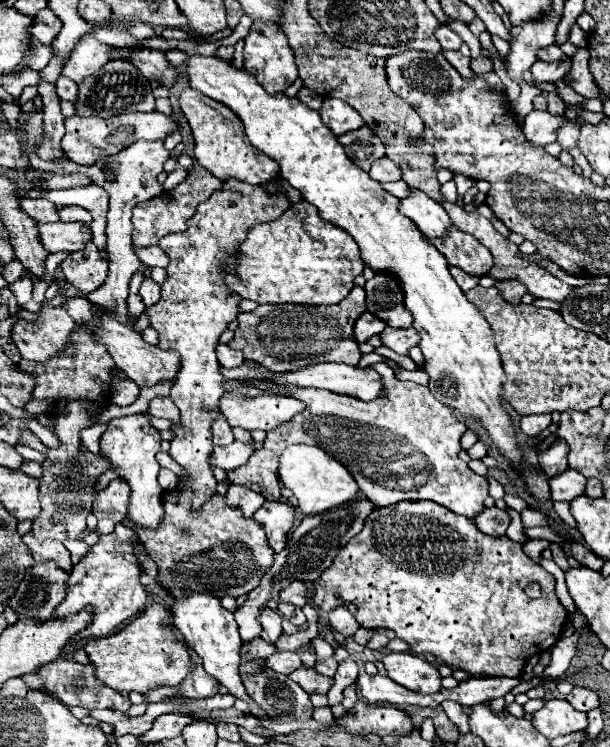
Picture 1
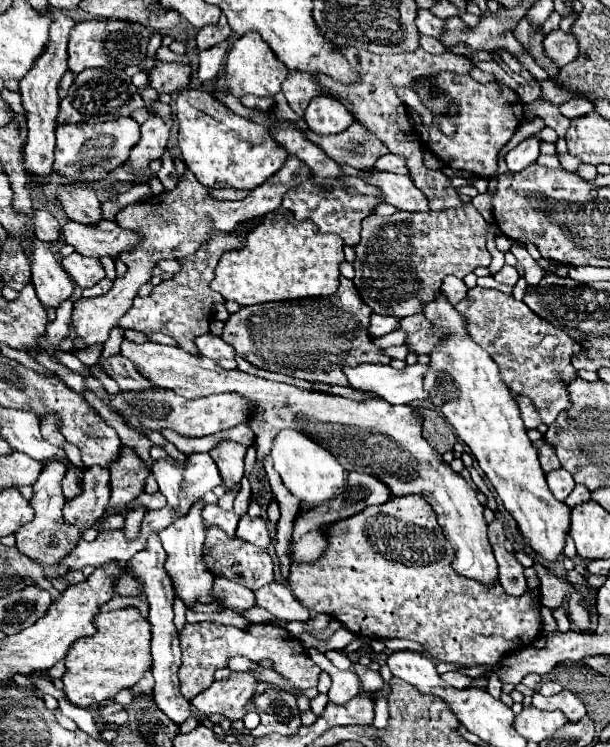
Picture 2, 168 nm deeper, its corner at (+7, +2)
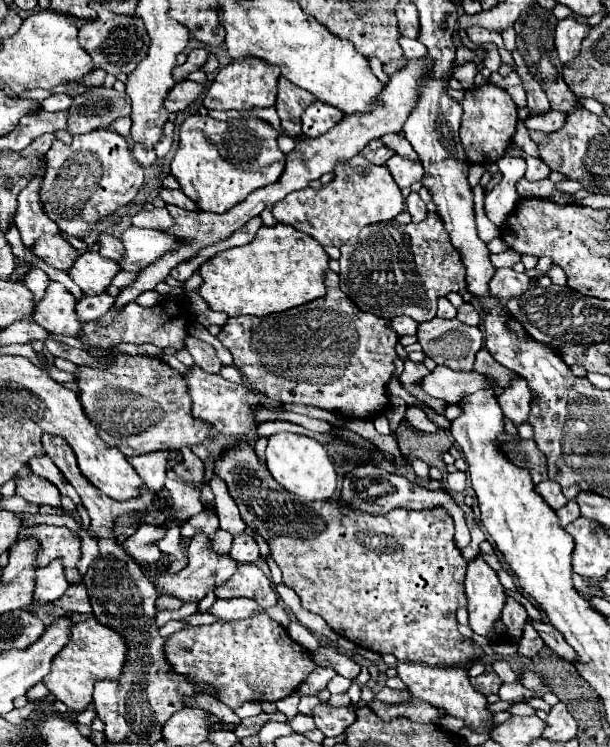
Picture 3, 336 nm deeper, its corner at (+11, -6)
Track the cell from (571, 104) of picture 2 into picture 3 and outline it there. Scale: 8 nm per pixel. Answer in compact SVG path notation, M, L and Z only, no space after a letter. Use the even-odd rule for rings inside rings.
M549 110L547 116L529 116L525 120L525 126L533 128L533 130L543 130L543 132L555 132L565 124L565 120L567 120L565 112Z

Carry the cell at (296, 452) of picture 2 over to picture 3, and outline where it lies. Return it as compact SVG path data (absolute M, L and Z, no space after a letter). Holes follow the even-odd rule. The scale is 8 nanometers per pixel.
M281 432L269 436L267 444L267 462L271 476L289 492L297 494L305 500L329 500L337 492L337 472L335 464L329 458L323 444L319 444L315 438Z

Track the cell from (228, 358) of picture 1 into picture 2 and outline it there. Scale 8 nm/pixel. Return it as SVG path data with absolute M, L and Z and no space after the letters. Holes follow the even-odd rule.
M205 334L205 336L197 336L195 340L199 354L211 358L211 360L221 360L221 358L235 358L235 352L229 344L225 344L219 336L213 334Z

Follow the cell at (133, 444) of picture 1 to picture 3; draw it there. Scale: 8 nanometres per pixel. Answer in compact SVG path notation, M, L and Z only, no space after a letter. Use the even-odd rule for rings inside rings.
M39 524L31 528L21 528L21 536L37 536L37 540L41 540L43 554L39 556L39 566L45 566L55 558L63 558L67 580L81 580L81 574L75 570L81 558L81 538L73 530L69 530L67 526Z

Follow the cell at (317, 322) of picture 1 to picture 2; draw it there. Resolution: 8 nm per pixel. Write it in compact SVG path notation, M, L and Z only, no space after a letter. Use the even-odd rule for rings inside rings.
M341 276L339 290L327 298L265 302L241 308L225 322L221 338L257 368L327 386L349 386L343 366L391 362L391 358L383 354L383 348L373 344L373 336L369 334L371 314L373 310L361 300L355 284Z

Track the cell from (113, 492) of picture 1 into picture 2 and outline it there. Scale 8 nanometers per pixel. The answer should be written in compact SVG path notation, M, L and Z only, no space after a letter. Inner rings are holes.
M129 446L121 448L119 460L109 470L111 470L109 506L123 506L135 500L143 492L145 480L151 474L151 468L149 466L145 468L141 456Z

